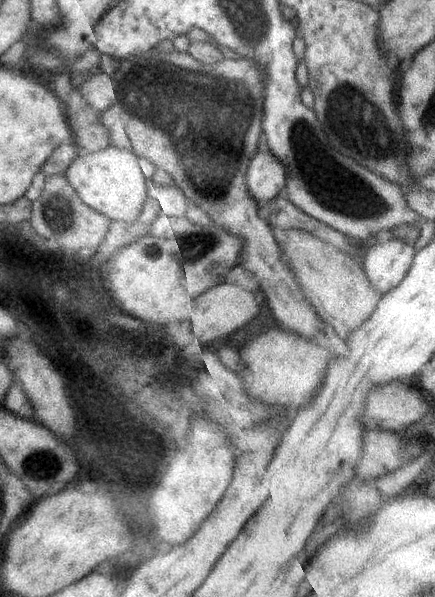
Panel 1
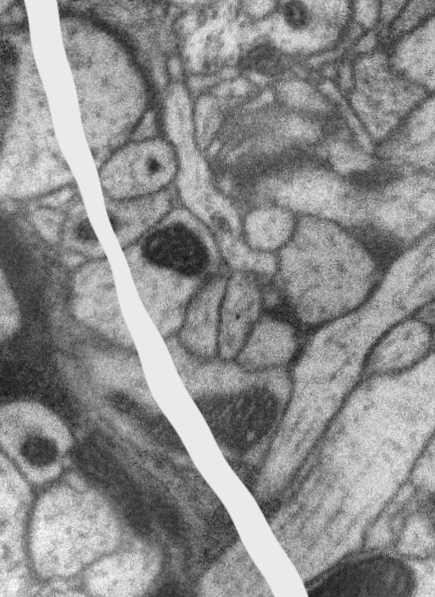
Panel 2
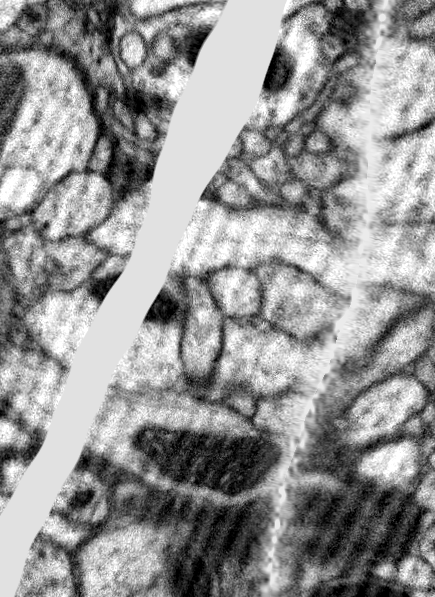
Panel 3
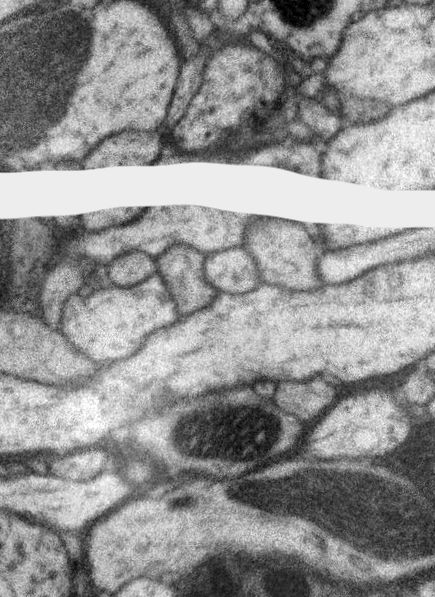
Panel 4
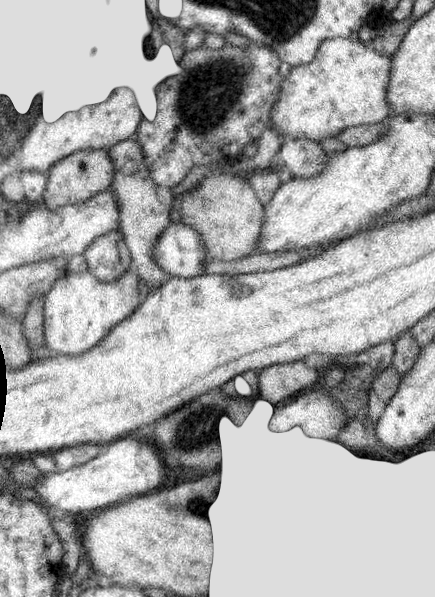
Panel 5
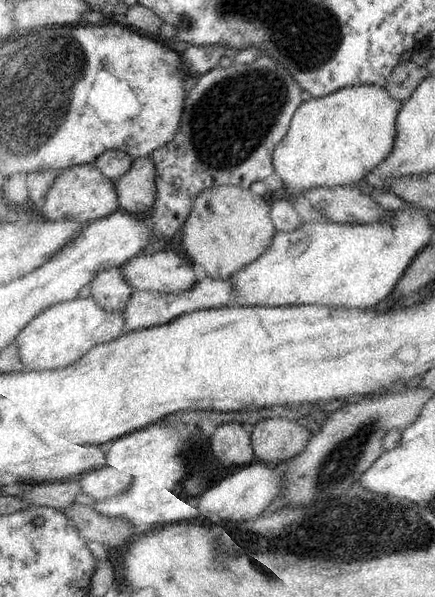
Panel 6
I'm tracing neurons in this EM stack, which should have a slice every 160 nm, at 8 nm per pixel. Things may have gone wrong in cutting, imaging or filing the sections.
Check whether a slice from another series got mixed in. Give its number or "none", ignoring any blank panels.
none

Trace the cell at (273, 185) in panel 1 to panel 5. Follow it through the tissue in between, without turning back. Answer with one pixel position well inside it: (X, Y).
(179, 249)

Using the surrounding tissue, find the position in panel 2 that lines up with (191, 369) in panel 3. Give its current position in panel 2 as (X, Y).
(188, 312)

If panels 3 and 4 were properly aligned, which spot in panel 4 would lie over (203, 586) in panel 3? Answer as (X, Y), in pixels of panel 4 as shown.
(215, 562)

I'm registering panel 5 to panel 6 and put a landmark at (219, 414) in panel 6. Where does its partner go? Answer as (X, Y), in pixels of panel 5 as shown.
(223, 382)

